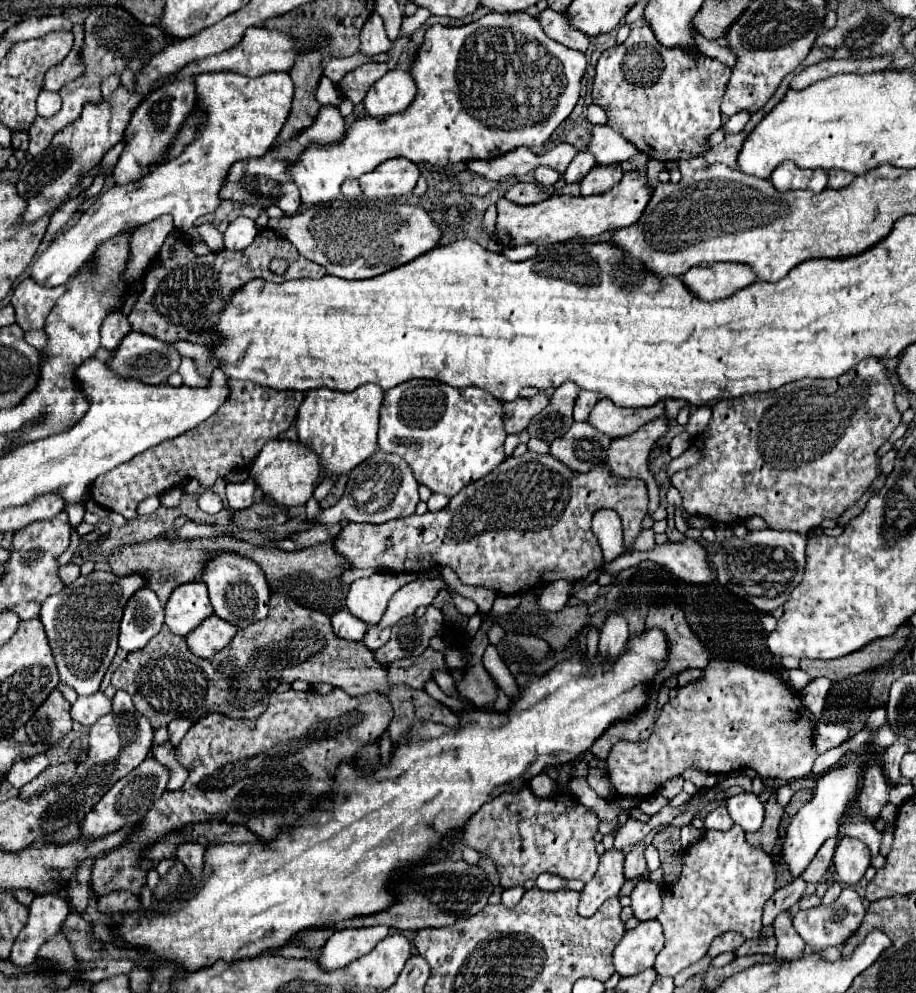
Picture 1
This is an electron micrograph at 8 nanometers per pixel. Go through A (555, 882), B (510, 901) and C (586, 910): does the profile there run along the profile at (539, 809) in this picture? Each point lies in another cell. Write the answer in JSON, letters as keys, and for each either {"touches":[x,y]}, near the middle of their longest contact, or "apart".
{"A":{"touches":[559,876]},"B":{"touches":[513,887]},"C":{"touches":[595,872]}}

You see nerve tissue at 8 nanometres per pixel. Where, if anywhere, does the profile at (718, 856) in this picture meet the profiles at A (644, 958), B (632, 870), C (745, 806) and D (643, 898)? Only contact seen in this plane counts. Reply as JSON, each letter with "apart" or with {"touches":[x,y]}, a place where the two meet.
{"A":{"touches":[663,940]},"B":"apart","C":{"touches":[741,827]},"D":{"touches":[662,901]}}

